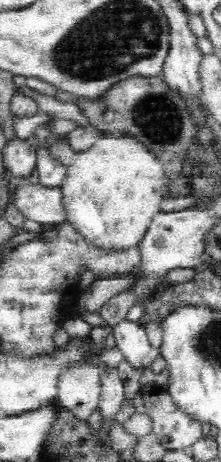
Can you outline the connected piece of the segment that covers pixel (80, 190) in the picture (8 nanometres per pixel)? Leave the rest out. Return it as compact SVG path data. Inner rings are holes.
M103 134L89 150L76 154L66 173L60 186L65 221L85 242L111 252L138 247L164 199L165 172L155 155L137 139Z

